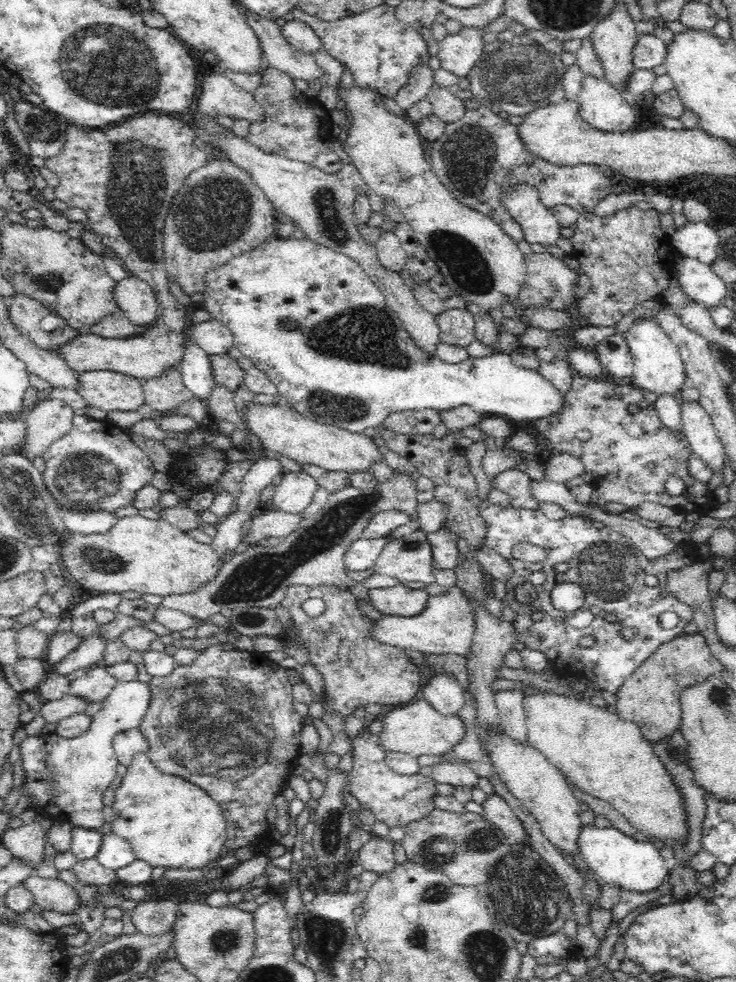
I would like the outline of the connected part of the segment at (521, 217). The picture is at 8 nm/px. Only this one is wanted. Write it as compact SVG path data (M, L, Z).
M519 183L500 197L501 204L513 221L522 228L526 242L542 244L545 247L556 244L561 236L561 227L550 210L541 204L538 189Z

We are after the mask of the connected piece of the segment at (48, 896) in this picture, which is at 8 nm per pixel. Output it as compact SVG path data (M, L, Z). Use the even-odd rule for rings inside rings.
M32 874L23 880L21 885L34 895L34 903L44 910L70 914L84 906L74 888L59 878L42 878Z

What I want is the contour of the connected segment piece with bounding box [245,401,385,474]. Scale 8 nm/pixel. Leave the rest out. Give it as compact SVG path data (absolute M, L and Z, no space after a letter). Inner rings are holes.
M252 401L245 406L245 416L248 428L261 440L265 448L279 452L300 464L306 463L332 472L344 471L351 474L369 471L372 462L385 462L378 446L364 433L352 433L342 428L319 424L305 418L290 406L280 407L277 401L268 405Z

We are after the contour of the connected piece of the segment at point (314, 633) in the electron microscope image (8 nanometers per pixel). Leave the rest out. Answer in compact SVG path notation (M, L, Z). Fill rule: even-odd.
M292 584L281 602L288 609L294 625L294 632L286 633L285 628L285 637L304 643L310 663L324 679L324 707L330 707L344 719L357 707L367 704L398 707L416 700L420 693L422 666L410 659L408 651L378 643L372 638L370 630L376 626L376 621L358 610L357 601L351 592L337 586ZM310 598L321 598L325 603L324 612L317 618L310 618L302 609L302 604Z

